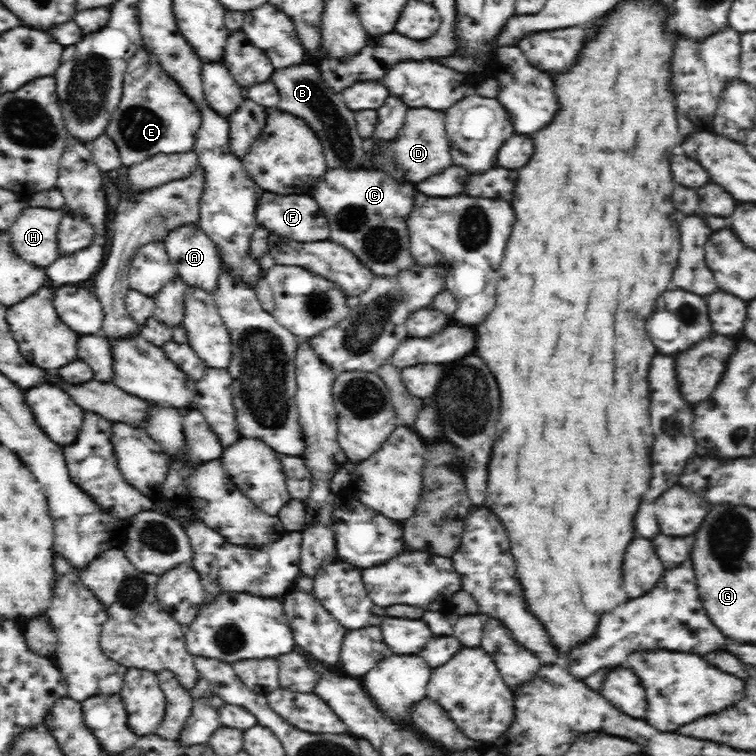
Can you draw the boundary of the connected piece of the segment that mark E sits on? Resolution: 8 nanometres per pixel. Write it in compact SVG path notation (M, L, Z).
M139 46L137 54L127 61L127 69L123 78L122 98L112 118L106 127L104 134L114 141L121 165L132 166L142 164L152 155L174 155L182 152L190 152L194 148L194 140L197 138L198 128L201 128L201 112L197 104L194 104L190 96L182 91L182 86L170 75L166 75L161 64L158 64L156 55Z

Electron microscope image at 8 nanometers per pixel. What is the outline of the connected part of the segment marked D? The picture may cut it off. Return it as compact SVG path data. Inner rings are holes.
M410 108L406 114L406 126L400 130L398 138L389 143L382 144L384 158L375 158L378 164L384 162L398 162L402 172L406 173L406 180L418 184L438 175L442 168L448 168L452 164L450 158L450 139L444 128L445 111L434 112L430 108Z

